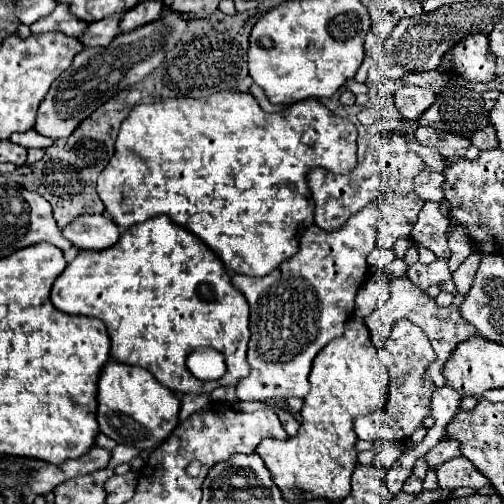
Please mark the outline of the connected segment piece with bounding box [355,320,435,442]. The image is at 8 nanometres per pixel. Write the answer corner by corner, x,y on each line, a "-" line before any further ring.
397,320
397,324
393,324
387,344
379,352
381,352
383,362
387,364
387,370
391,376
389,402
381,414
355,418
355,434
361,440
369,440
369,442
377,442
377,440
405,442
423,424
423,420
431,412
431,394
435,390
435,384
433,384
433,380
429,380
425,370
435,360
435,352
431,348
425,332
409,320

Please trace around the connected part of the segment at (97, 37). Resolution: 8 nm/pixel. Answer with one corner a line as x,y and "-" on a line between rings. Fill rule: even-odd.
111,16
101,22
89,24
85,32
79,36
79,40
85,44
85,48
109,46
113,36
117,36
117,28
119,28
119,16

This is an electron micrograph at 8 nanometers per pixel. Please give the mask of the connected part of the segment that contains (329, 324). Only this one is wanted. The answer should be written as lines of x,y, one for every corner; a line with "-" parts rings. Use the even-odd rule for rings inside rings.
373,202
357,212
341,230
327,232
319,226
309,226
301,236
299,252
285,260
277,270
267,276
241,276
231,278
233,286
243,292
251,306
251,342
247,350
247,360
251,364
251,374
237,384
239,400
263,400
263,398
305,398
309,392
309,372
317,352
333,338
343,336
345,322
353,314
353,298
359,286
365,282
369,264
367,256
375,248
379,206

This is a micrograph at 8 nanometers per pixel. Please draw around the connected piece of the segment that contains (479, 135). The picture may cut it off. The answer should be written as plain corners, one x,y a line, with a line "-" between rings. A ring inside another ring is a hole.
489,124
485,130
479,130
471,136
471,142
473,146
481,148
481,150
489,150
489,148
495,148
497,146
497,136
495,136
495,130
493,126

